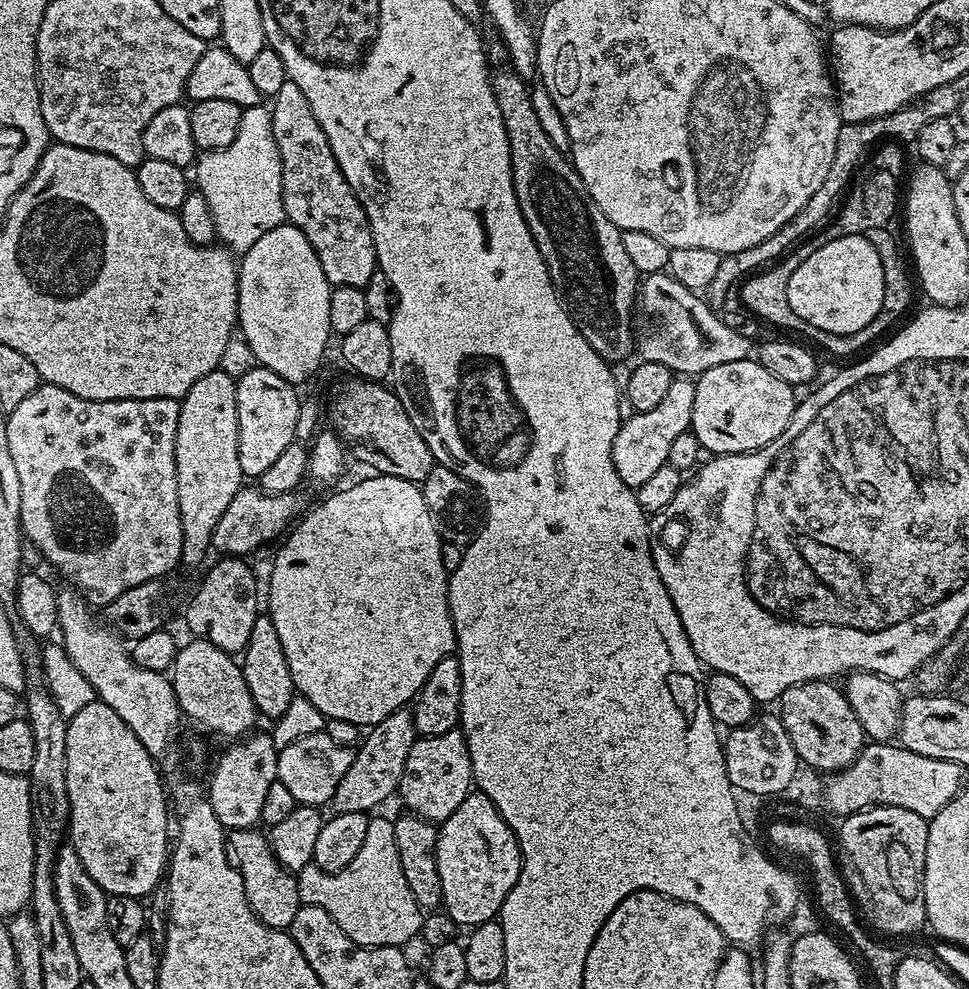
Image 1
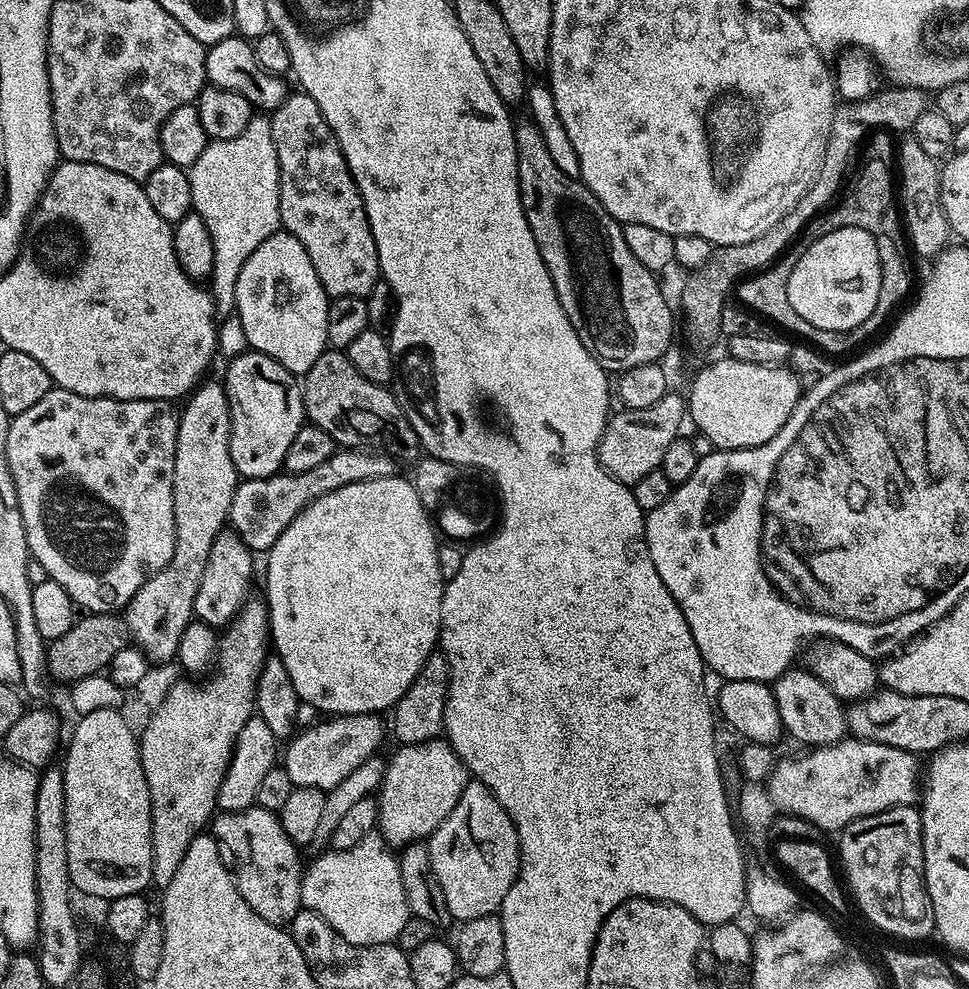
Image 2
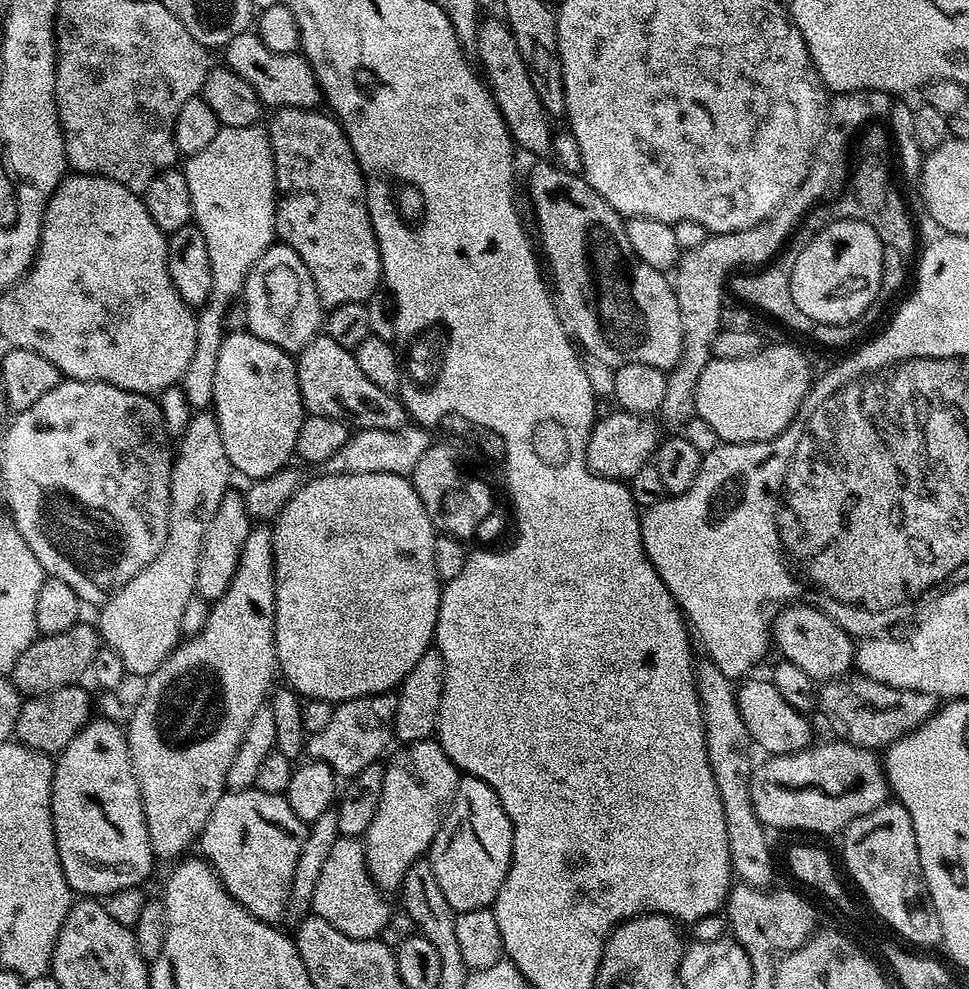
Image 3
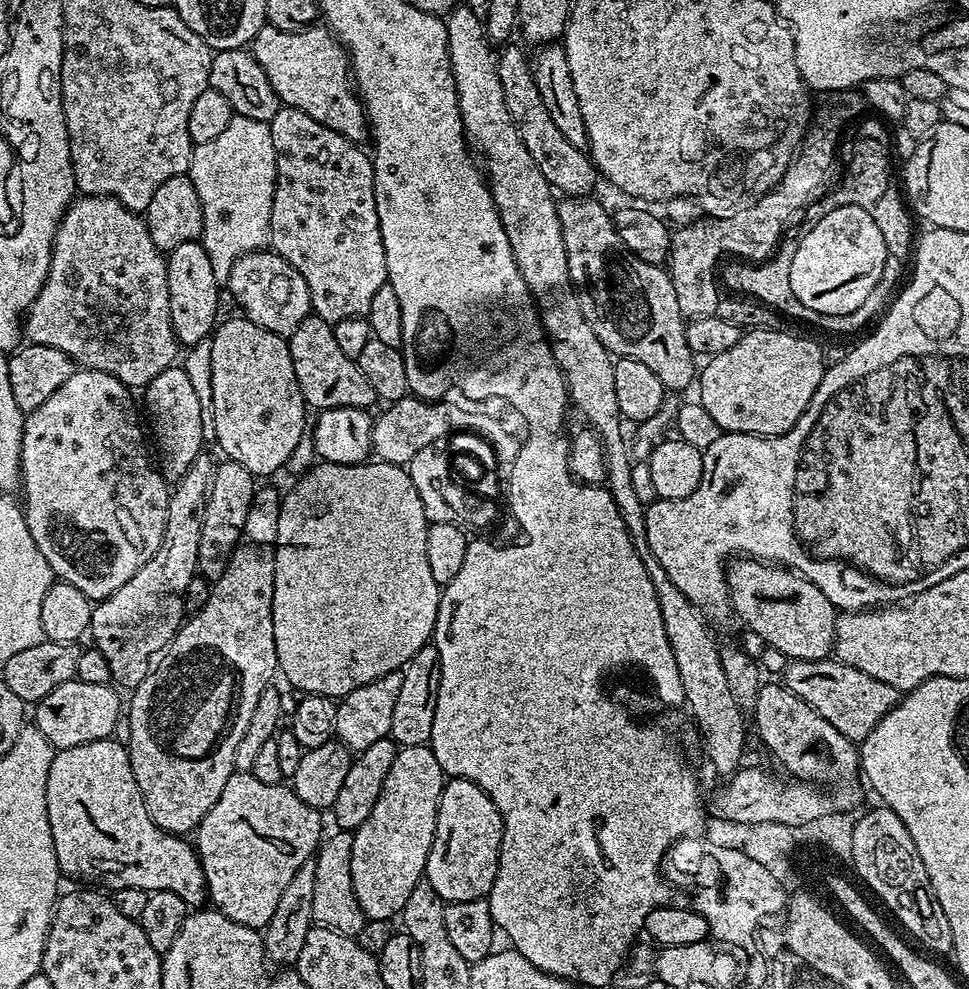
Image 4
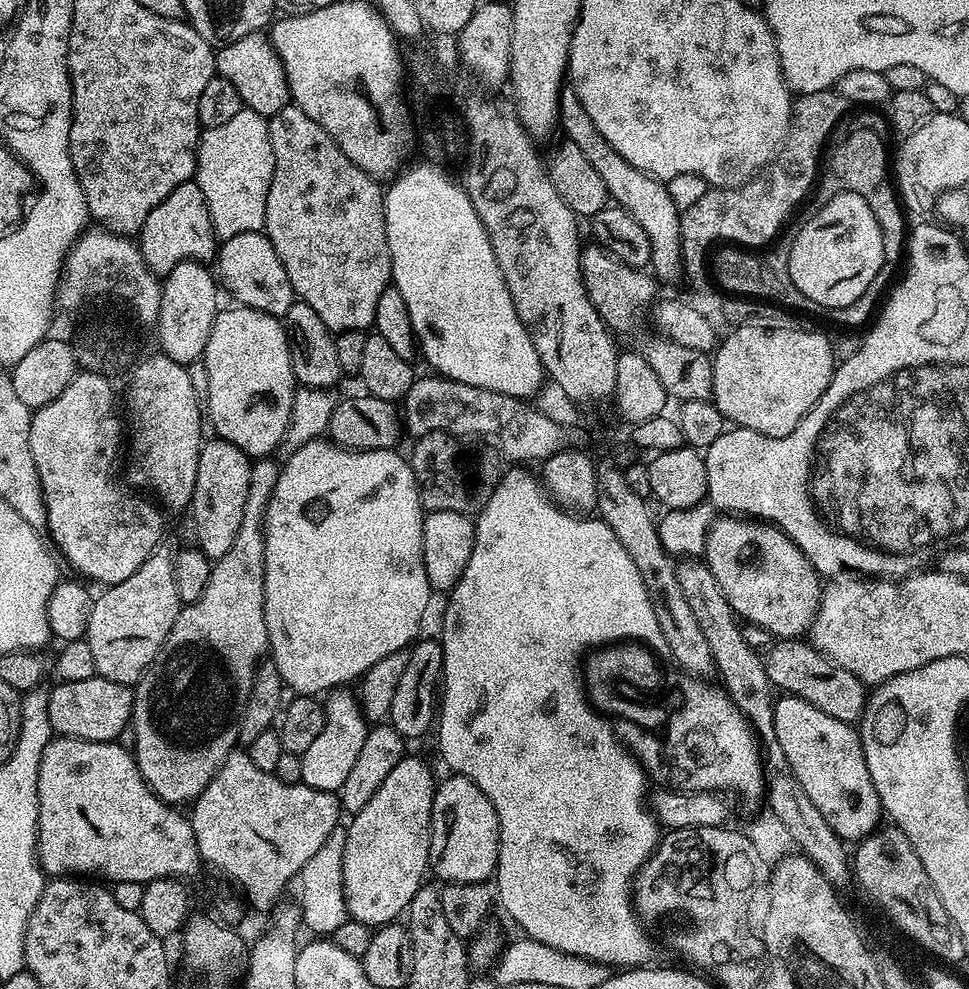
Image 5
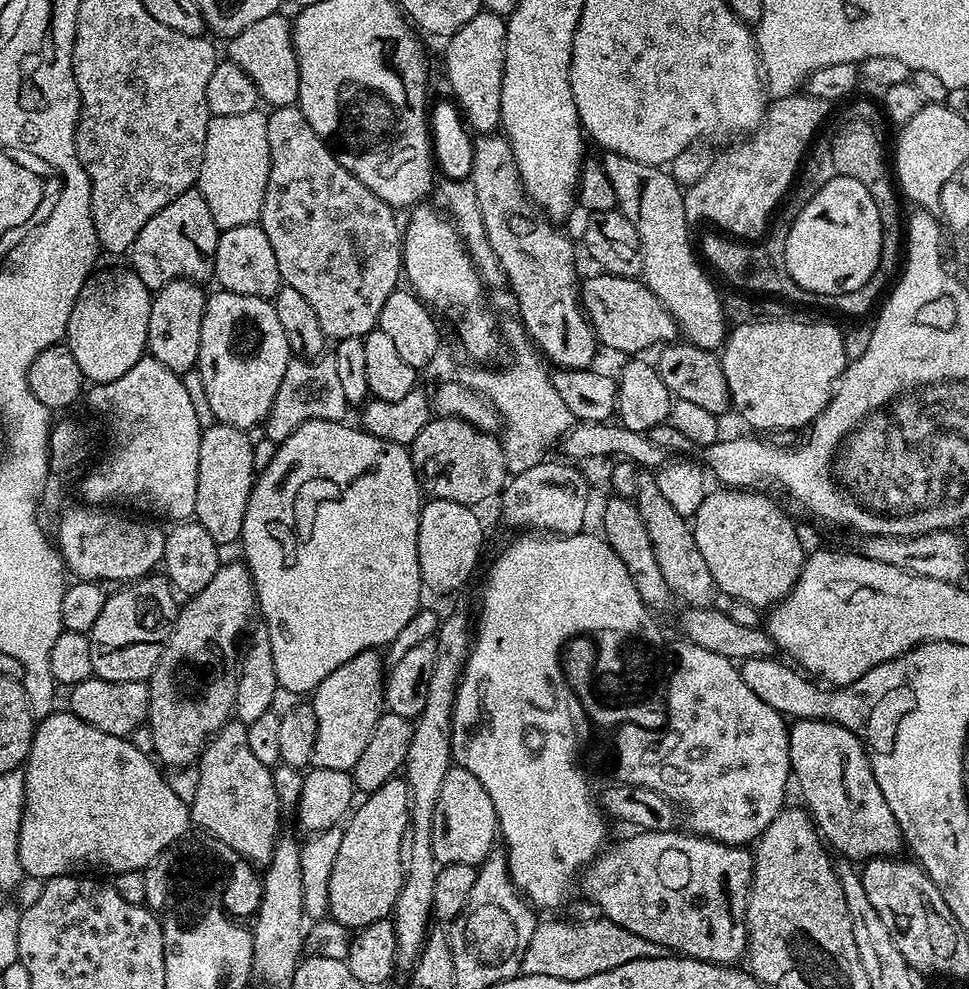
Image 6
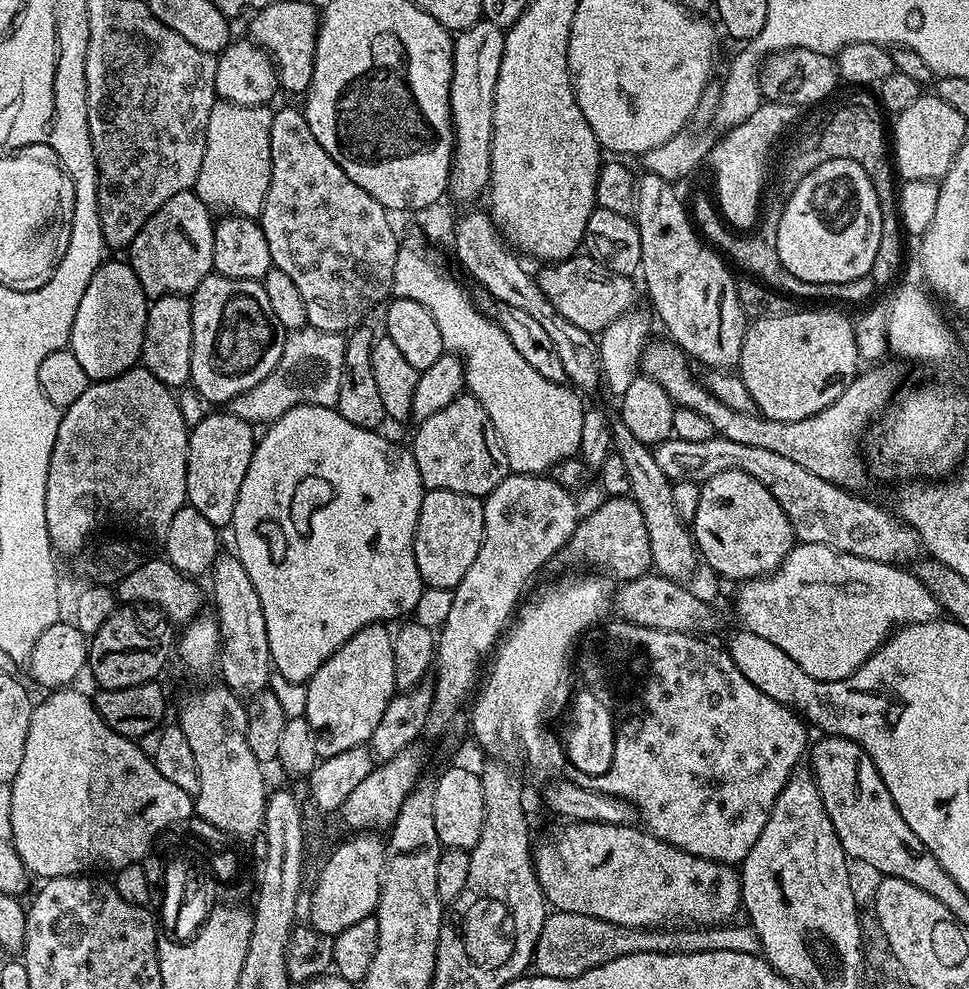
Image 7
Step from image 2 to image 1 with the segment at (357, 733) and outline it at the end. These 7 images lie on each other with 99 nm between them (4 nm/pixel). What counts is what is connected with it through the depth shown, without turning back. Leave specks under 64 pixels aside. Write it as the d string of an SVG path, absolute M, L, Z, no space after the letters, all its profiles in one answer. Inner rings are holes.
M327 731L306 734L302 738L292 740L290 746L278 751L276 779L282 782L282 786L286 786L286 790L290 790L290 794L294 794L297 805L327 805L331 801L334 790L338 790L338 782L342 782L342 774L350 770L353 749L335 744L328 735Z

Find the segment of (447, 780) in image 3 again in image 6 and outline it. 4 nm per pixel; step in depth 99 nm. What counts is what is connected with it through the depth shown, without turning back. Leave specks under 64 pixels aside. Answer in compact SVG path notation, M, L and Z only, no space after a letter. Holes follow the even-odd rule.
M394 778L378 790L367 793L365 800L368 801L347 817L342 846L338 846L334 870L330 870L328 916L349 930L359 930L370 922L389 919L404 881L402 853L406 848L408 818L412 811L408 781Z

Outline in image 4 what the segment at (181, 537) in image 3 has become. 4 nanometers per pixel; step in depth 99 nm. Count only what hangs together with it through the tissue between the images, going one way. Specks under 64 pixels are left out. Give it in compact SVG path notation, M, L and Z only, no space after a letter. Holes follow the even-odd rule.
M199 454L194 458L190 468L186 470L186 474L180 480L175 481L168 497L166 530L162 538L162 546L158 546L158 550L154 550L150 562L146 562L146 566L142 566L142 570L138 570L138 574L134 574L134 578L130 578L130 582L126 582L126 586L118 586L118 590L114 590L114 594L99 601L92 609L91 643L100 651L102 658L106 658L112 680L121 689L135 690L143 680L149 679L154 668L154 661L167 648L168 643L175 638L176 631L180 629L186 619L184 595L186 586L198 575L196 559L200 545L200 531L213 471L214 460L211 460L206 454Z

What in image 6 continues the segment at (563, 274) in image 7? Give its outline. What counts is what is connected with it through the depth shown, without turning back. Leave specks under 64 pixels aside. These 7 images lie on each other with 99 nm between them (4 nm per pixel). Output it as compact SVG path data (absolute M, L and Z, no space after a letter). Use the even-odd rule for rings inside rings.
M631 276L583 277L580 289L580 306L584 315L592 323L596 331L597 341L616 352L632 352L628 354L644 354L647 348L655 344L667 345L678 336L678 323L672 313L660 299L644 283L643 279ZM677 334L677 336L676 336Z

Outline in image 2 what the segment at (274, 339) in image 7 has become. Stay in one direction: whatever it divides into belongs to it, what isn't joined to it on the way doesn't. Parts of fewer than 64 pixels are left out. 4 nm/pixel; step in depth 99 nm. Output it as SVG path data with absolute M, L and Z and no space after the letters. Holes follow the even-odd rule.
M243 350L228 364L222 383L230 410L230 458L237 473L250 480L281 471L294 434L306 423L302 384L286 366L261 352Z

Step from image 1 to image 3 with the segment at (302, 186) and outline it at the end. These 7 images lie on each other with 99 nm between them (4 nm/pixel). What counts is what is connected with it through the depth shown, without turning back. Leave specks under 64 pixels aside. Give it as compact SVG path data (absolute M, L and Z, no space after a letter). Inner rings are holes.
M277 108L271 113L273 115L272 121L266 124L266 131L272 147L274 170L276 171L276 190L278 193L276 202L277 237L283 243L289 244L298 254L298 258L302 258L306 270L310 270L310 278L314 282L321 305L325 309L331 310L334 306L346 306L346 302L367 302L381 287L382 269L380 267L380 247L376 241L374 226L370 222L368 203L366 202L366 186L364 185L364 175L360 169L360 163L346 138L344 129L340 126L340 121L329 115L327 111L324 111L325 113L320 111L316 108Z

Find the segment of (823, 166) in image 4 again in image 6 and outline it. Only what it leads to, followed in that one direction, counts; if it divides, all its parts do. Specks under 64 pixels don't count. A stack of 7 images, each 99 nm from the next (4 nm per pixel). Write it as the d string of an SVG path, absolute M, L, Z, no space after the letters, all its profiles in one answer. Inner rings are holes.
M807 94L775 97L776 101L767 105L763 121L755 132L741 139L733 148L720 152L715 157L710 170L700 181L694 182L684 192L684 209L688 212L689 221L705 220L708 226L719 230L732 238L760 238L769 231L772 211L780 204L780 199L789 194L790 189L797 183L806 157L813 147L818 133L829 119L829 101L814 98Z

